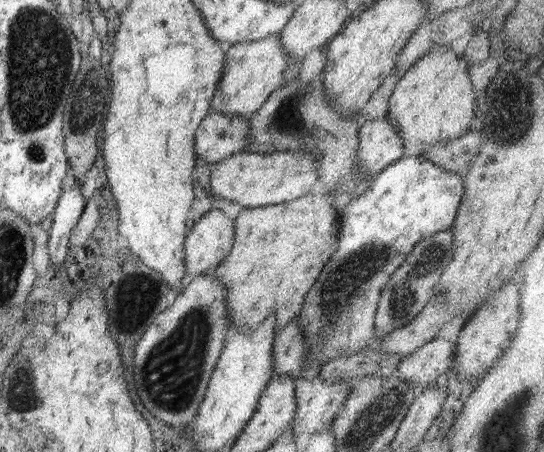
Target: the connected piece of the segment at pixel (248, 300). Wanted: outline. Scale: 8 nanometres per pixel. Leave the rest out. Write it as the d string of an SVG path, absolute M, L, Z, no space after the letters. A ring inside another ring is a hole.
M308 193L300 198L266 207L242 208L235 219L234 244L227 258L212 270L214 279L222 283L229 292L227 308L231 317L232 329L251 333L266 318L275 316L276 338L272 341L273 361L275 362L274 377L292 375L298 377L318 375L322 370L321 362L311 360L309 352L304 347L303 330L297 322L302 311L306 294L313 288L314 280L318 280L320 272L326 266L330 256L338 250L338 220L341 213L341 203L330 198L330 195Z

